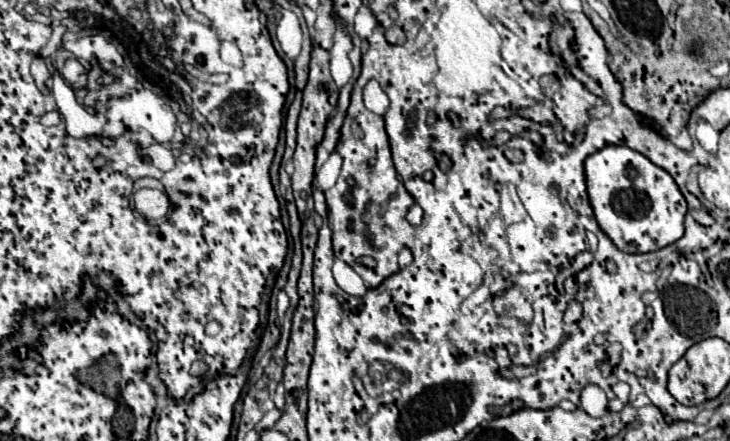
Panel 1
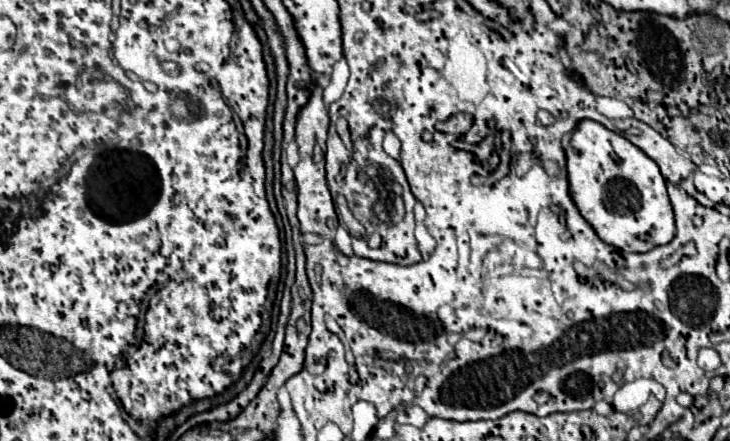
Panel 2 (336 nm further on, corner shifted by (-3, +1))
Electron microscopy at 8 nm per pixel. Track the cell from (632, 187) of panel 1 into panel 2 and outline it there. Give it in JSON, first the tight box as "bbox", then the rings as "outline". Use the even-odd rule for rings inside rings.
{"bbox":[565,120,675,252],"outline":[[[583,120],[565,154],[571,198],[603,242],[625,252],[649,252],[673,240],[675,216],[665,180],[645,152],[599,122]]]}

